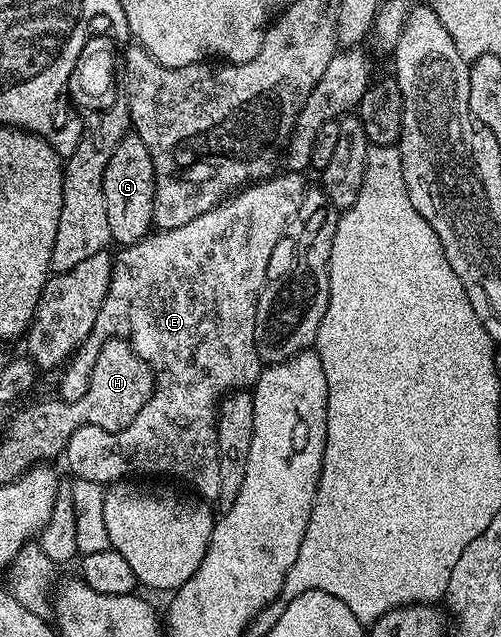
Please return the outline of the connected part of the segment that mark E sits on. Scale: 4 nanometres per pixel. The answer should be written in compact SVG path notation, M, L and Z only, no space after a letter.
M275 173L268 179L255 181L223 199L208 213L196 217L196 221L188 221L188 225L180 225L180 229L151 233L138 243L127 243L119 250L122 251L119 255L115 254L113 256L112 277L108 285L108 293L100 305L100 313L96 313L96 325L92 325L92 333L88 333L86 340L79 345L77 351L70 356L65 364L56 395L57 398L65 399L67 403L84 397L84 389L90 380L92 365L96 365L96 357L100 357L100 349L108 339L115 337L127 339L134 352L152 369L154 392L152 397L148 397L144 409L140 409L140 413L136 413L136 421L132 421L132 425L126 427L123 431L102 431L99 427L81 427L76 429L76 433L72 433L64 452L64 460L66 459L67 465L70 466L71 476L74 479L109 485L133 476L130 475L133 471L139 471L142 475L171 475L174 479L183 479L184 482L191 483L195 487L193 490L201 498L207 501L217 500L220 493L220 457L216 453L216 425L214 423L218 420L218 404L222 402L222 396L231 391L253 388L262 372L264 364L256 353L256 341L254 340L258 294L266 283L268 261L272 257L272 249L276 249L280 237L286 231L286 226L290 224L290 219L296 217L296 209L300 209L300 201L305 197L308 190L308 184L302 178L303 176L298 173Z

